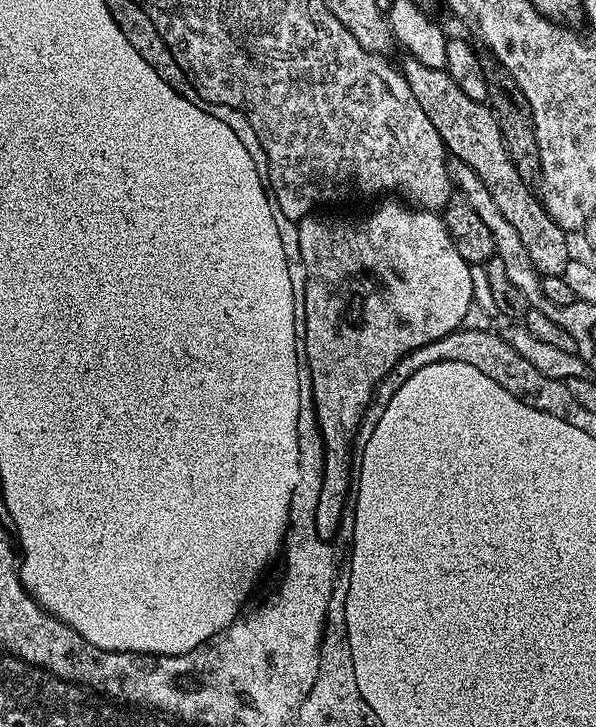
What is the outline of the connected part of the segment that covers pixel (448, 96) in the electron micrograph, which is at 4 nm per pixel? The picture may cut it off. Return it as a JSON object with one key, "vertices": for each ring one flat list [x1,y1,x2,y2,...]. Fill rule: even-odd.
{"vertices":[[409,54,404,58,398,64,399,71,410,86,410,94,418,98,418,106,422,106,426,118,434,122,434,130,438,130,445,149,455,159,466,162,474,174,482,177,482,183,490,189,490,194,502,209,502,215,509,220,510,226,514,226,518,238,522,238,541,277,563,276,570,259,569,233,557,226,554,218,550,218,537,193,524,181,522,174,518,174,514,162,510,162,510,154,506,154,506,142,502,142,502,130,498,130,498,122,491,108,487,103,479,104,474,102,474,98,466,98,464,91,443,68,431,69]]}

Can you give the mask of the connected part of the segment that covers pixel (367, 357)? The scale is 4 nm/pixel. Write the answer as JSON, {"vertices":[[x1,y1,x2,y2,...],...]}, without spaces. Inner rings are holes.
{"vertices":[[388,198,380,203,384,202,385,204,378,205,373,212,368,212,357,220,323,220,322,217,316,216,317,214,309,214,296,224,298,250,304,267,304,296,312,300,312,360,314,360,315,394,318,397,320,416,322,420,326,420,328,434,334,434,336,438,340,434,342,448,350,442,351,427,359,417,360,407,370,402,380,381,391,372,392,367,399,364,408,353,457,331,461,327,466,310,469,310,473,304,471,267,462,258,462,254,458,254,448,228,444,224,443,215,426,208,409,206,396,198]]}

